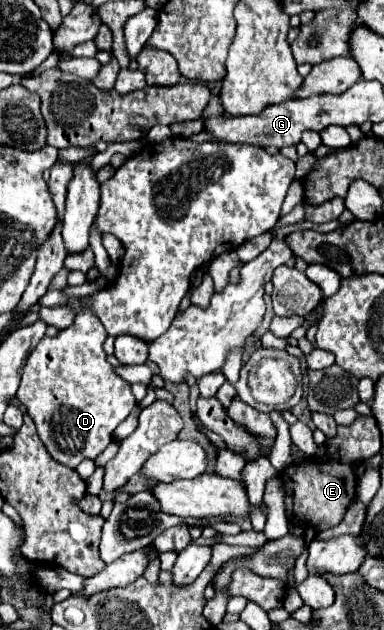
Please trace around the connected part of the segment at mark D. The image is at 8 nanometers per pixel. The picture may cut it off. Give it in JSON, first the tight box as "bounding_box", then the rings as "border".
{"bounding_box":[16,310,136,468],"border":[[[84,310],[84,314],[76,316],[70,328],[60,330],[54,338],[44,336],[34,348],[34,352],[28,356],[22,372],[22,382],[16,396],[32,416],[38,428],[38,436],[52,454],[52,458],[70,468],[76,468],[84,458],[96,458],[112,442],[114,428],[128,418],[136,404],[132,384],[120,378],[114,372],[112,364],[106,360],[104,352],[106,336],[108,334],[102,322],[94,314],[88,314],[88,310]]]}

